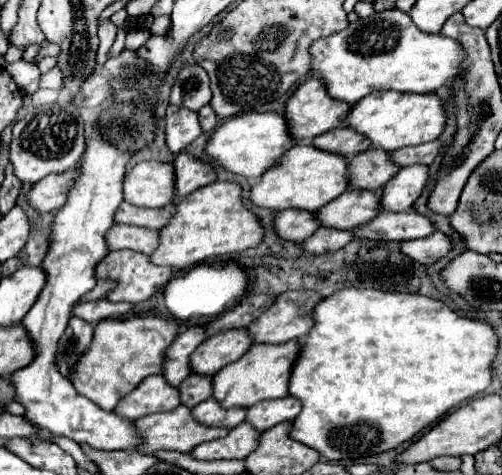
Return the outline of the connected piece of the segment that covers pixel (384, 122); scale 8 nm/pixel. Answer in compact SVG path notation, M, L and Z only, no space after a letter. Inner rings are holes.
M371 92L361 98L347 116L347 126L365 134L371 140L371 148L387 152L417 146L437 140L447 124L447 112L439 94L415 94L415 92Z

